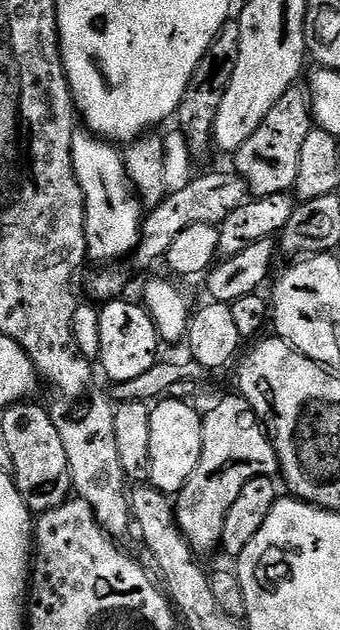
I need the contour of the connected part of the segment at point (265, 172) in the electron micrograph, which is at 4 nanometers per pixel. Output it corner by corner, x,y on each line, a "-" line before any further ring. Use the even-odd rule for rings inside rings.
292,87
277,99
269,115
265,116
263,125
249,137
240,149
233,153
234,172
243,178
248,190
255,197
277,195
294,190
297,179
297,163
301,163
301,147
305,143
305,135
313,127
313,114
309,108
308,98

